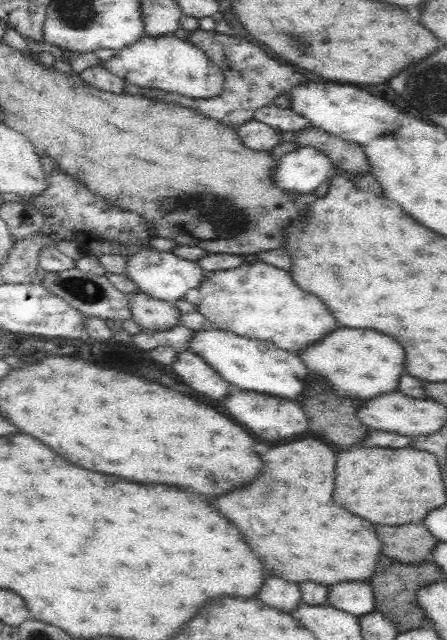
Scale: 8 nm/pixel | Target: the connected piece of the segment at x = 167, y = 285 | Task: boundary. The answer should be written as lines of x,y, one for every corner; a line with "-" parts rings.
143,249
124,257
124,275
135,284
139,292
164,300
174,302
183,298
183,294
202,281
207,272
201,270
195,262
183,260
175,252
162,252
155,249

